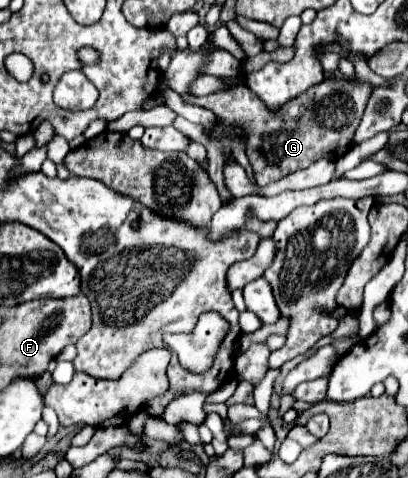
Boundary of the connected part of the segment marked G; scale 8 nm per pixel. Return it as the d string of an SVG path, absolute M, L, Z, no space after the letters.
M232 77L228 91L196 97L194 105L210 109L220 123L238 123L246 139L246 155L258 185L268 185L292 171L306 169L320 157L342 157L354 143L354 133L370 99L370 83L356 83L346 77L326 77L306 93L278 111L266 111L262 99Z

